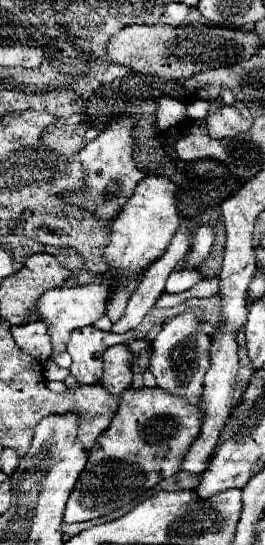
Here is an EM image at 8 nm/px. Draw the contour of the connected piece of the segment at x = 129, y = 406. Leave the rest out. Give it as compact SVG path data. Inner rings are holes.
M159 387L125 389L121 393L119 409L111 421L111 427L105 429L97 437L93 449L89 449L87 465L81 471L81 475L71 491L63 521L77 523L77 521L91 521L101 515L107 515L107 513L131 503L141 493L155 487L159 481L175 475L181 469L181 459L183 459L185 451L189 451L193 441L201 433L201 417L203 417L201 403L185 403L185 399L181 399L177 395L169 395L169 391L161 391Z

